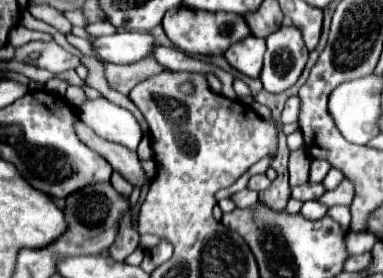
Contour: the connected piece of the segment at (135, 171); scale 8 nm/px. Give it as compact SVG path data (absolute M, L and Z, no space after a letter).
M81 120L75 124L75 130L77 130L77 136L91 148L95 150L99 156L103 156L111 166L113 170L117 170L129 184L137 186L139 190L143 186L149 184L147 180L147 174L145 170L141 168L141 162L137 158L137 152L131 152L127 150L125 146L119 146L119 144L113 144L113 142L107 142L103 138L99 138L89 126L85 126Z

